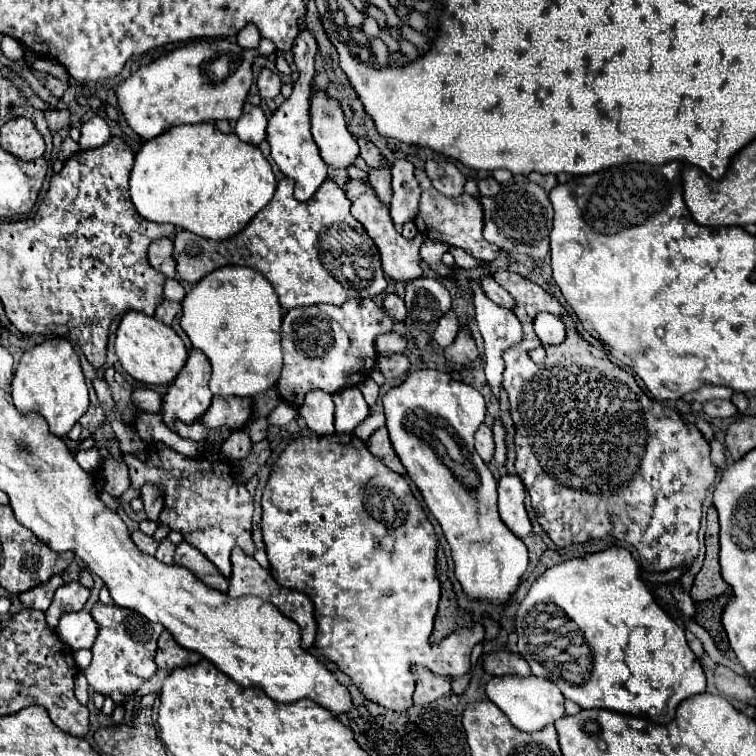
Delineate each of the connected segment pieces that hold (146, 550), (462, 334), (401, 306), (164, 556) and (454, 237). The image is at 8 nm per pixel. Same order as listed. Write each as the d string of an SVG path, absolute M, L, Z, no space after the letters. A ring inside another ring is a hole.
M135 530L133 534L131 534L131 540L135 542L135 546L143 552L143 554L155 554L155 546L159 546L159 544L155 544L155 540L151 538L151 536L147 536L147 534L143 534L141 530Z
M465 324L465 326L461 326L455 342L445 348L445 358L453 366L465 366L465 364L477 360L477 356L479 356L479 352L477 352L475 340L473 340L473 336Z
M387 294L385 300L383 300L383 308L395 320L403 320L405 318L405 312L407 312L405 310L405 302L397 294Z
M163 540L161 548L155 554L155 558L161 560L163 564L173 564L173 550L175 550L175 544L171 544L169 540Z
M417 168L415 176L417 176L419 186L421 186L421 202L419 202L419 212L415 218L417 230L429 240L437 240L437 242L445 242L449 246L463 248L479 260L485 260L485 262L495 260L499 254L499 248L495 244L489 244L483 238L483 210L481 210L479 198L469 196L469 194L461 194L457 198L447 198L433 188L425 170Z

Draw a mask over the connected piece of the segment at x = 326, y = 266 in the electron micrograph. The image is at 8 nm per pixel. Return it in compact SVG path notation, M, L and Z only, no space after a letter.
M283 178L271 202L231 240L217 242L187 230L179 232L173 250L179 278L197 284L205 274L225 264L249 266L271 282L285 310L313 304L341 306L351 298L361 300L381 294L387 288L387 280L379 250L363 224L351 216L351 202L345 192L333 180L325 180L313 198L299 202L293 198L293 184L293 180Z

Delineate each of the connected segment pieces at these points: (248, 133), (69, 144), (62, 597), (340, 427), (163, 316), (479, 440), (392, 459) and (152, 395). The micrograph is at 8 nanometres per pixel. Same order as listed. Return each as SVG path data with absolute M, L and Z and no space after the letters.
M245 104L243 106L243 116L235 124L235 134L249 144L259 144L265 140L265 128L267 128L267 116L259 106Z
M70 137L63 140L58 152L58 159L62 162L68 160L73 154L80 150L79 144L73 141Z
M67 582L67 584L59 586L55 592L55 598L53 598L53 604L45 612L47 624L51 626L51 630L57 628L61 614L79 612L83 608L83 604L87 602L87 598L89 598L89 590L79 582Z
M349 386L333 394L333 402L335 402L335 430L339 434L351 434L357 428L357 424L361 424L369 414L369 406L357 386Z
M163 300L159 306L157 306L157 312L155 312L155 318L161 320L163 324L171 324L175 314L179 312L181 304L179 302L169 302L169 300Z
M481 424L479 430L475 432L475 450L477 454L489 464L493 458L495 450L495 440L493 440L493 430L487 424Z
M379 428L371 434L371 438L367 440L367 448L371 450L373 456L383 460L385 466L389 466L391 470L395 470L399 474L405 474L405 466L401 464L401 460L397 460L397 454L389 442L389 432L385 428Z
M151 388L135 390L131 400L133 400L133 406L135 406L137 412L141 412L141 410L159 412L159 408L161 408L161 396L155 390L151 390Z

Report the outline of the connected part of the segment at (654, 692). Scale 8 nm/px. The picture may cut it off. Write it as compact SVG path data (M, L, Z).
M613 546L609 550L603 552L595 552L595 554L587 554L583 558L571 558L565 560L561 564L555 564L551 568L547 568L531 586L527 598L521 602L519 610L517 610L517 618L515 618L515 626L517 626L517 634L519 634L519 654L529 662L531 672L535 676L543 676L549 678L557 684L557 688L565 694L567 700L579 704L581 708L607 708L607 710L615 710L615 712L623 712L623 714L633 714L633 716L643 716L647 720L653 720L657 724L667 724L673 720L675 716L675 708L679 706L679 702L683 702L689 696L701 694L705 692L707 680L703 674L703 668L697 660L697 656L691 652L687 640L685 640L685 628L679 626L653 598L653 594L649 592L649 588L639 580L639 568L637 562L633 560L631 552L619 546Z

